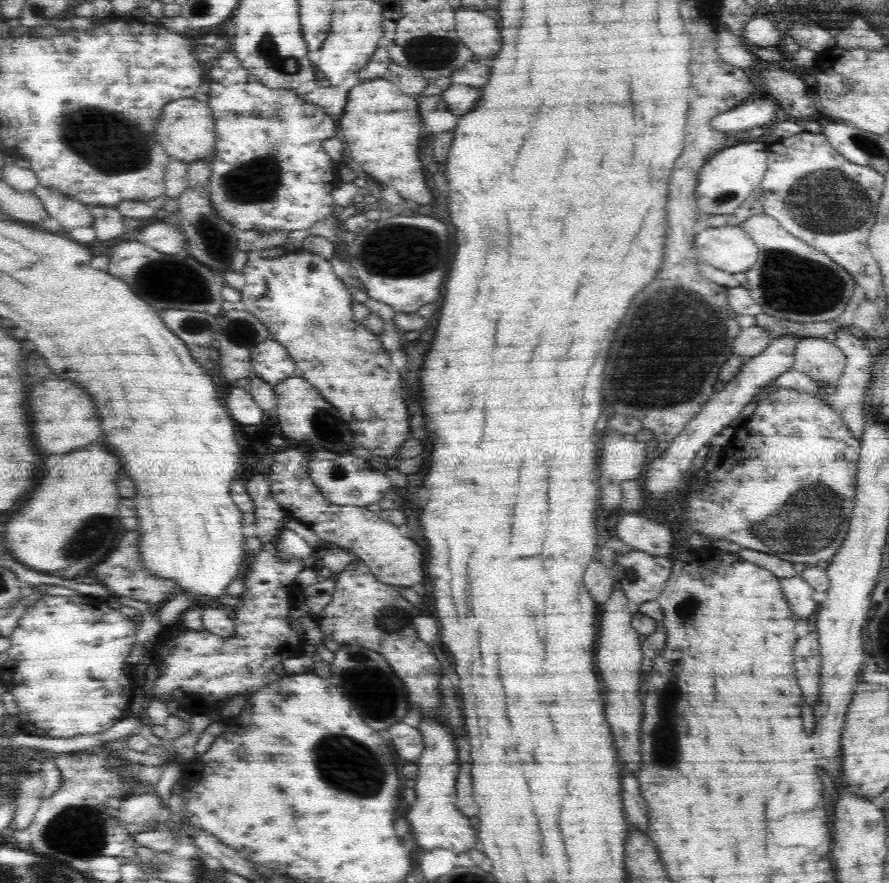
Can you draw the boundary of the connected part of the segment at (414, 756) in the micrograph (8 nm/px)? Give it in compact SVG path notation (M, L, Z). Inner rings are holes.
M402 721L388 728L388 737L394 744L396 754L406 763L418 763L420 755L424 751L423 736L416 729Z

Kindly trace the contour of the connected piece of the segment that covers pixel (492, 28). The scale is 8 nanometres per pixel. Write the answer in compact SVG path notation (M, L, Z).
M461 7L455 9L455 25L458 38L478 56L496 56L502 38L494 18L480 9Z

